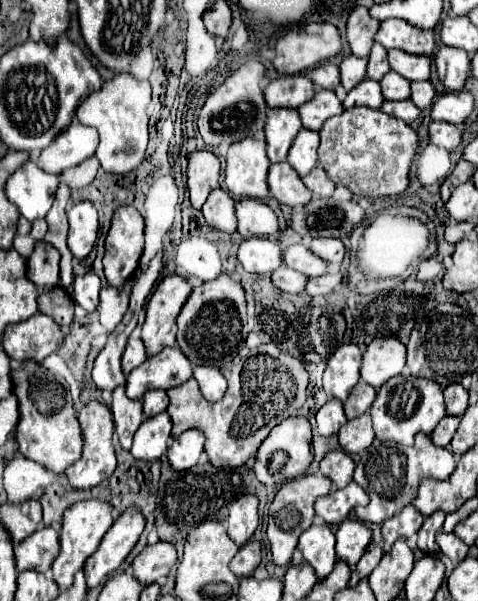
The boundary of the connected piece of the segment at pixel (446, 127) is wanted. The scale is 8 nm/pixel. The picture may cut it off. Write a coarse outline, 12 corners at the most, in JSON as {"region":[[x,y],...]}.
{"region":[[445,121],[429,123],[429,143],[453,151],[461,129]]}

